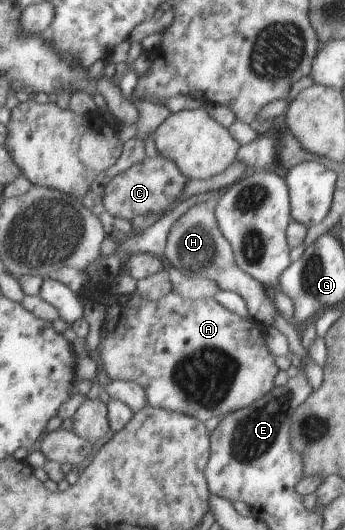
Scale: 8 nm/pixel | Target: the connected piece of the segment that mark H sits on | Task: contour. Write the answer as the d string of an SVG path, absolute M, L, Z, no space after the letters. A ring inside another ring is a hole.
M197 203L172 224L166 238L164 261L168 266L180 269L191 276L201 275L202 278L214 280L222 291L238 293L244 299L252 320L263 327L272 326L277 315L274 301L268 293L268 289L272 287L262 285L238 267L230 243L218 229L214 209L207 203Z

